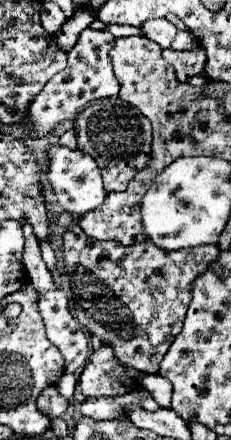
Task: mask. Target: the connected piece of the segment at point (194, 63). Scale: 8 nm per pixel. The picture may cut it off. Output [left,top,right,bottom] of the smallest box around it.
[162,47,206,83]

